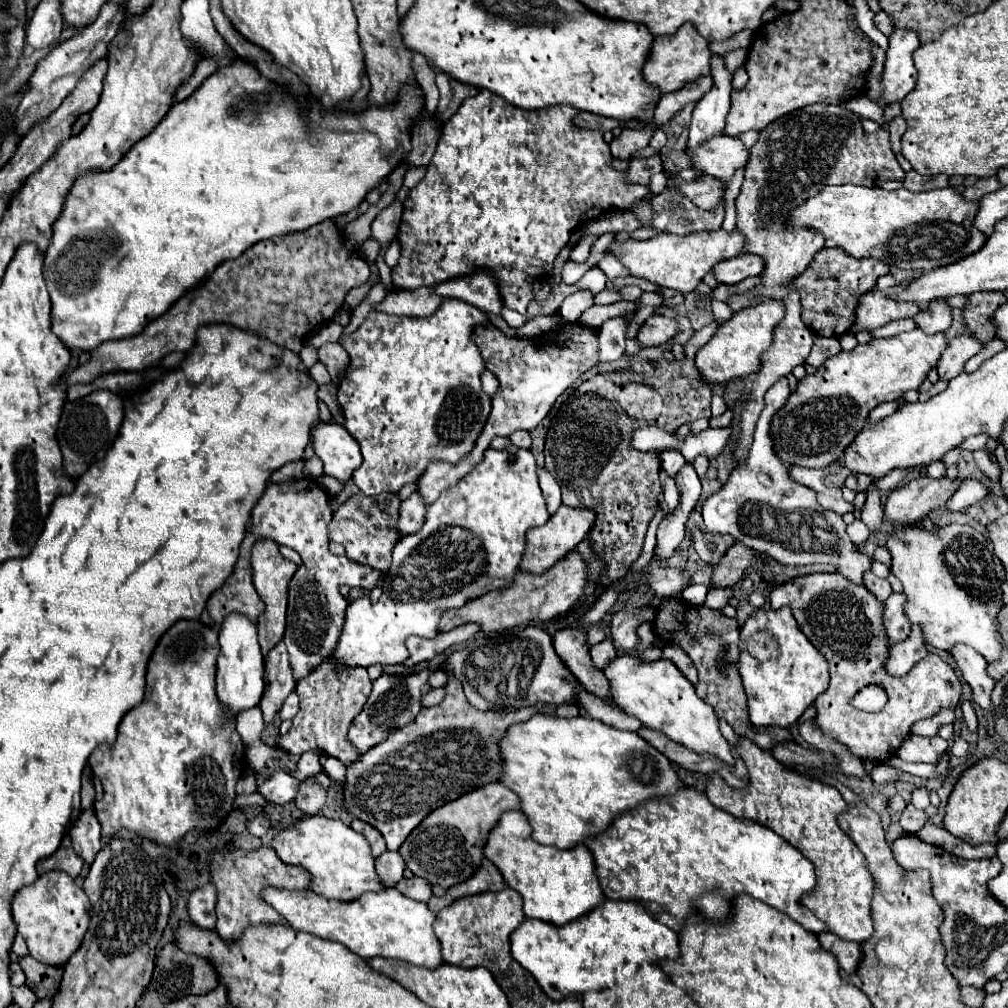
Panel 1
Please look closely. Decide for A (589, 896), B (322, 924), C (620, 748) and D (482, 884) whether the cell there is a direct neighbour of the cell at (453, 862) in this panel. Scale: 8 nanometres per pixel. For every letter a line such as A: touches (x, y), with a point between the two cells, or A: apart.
A: touches (494, 827)
B: apart
C: touches (514, 792)
D: touches (470, 877)

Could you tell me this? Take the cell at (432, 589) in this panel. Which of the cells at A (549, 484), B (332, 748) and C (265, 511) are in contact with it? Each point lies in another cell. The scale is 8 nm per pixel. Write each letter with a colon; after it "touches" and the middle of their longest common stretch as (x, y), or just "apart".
A: touches (541, 492)
B: touches (347, 665)
C: touches (340, 631)

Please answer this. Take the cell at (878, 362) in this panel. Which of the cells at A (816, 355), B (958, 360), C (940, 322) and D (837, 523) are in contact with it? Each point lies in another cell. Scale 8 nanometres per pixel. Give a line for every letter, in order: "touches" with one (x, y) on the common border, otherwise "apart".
A: touches (828, 358)
B: touches (942, 353)
C: touches (927, 332)
D: touches (772, 437)

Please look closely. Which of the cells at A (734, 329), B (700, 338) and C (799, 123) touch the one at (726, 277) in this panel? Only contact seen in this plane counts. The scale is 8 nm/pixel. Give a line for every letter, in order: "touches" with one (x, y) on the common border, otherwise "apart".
A: apart
B: apart
C: touches (759, 257)

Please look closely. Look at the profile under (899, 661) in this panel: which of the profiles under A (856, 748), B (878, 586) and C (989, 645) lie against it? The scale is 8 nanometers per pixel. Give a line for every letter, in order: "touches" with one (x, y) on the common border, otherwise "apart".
A: touches (893, 674)
B: apart
C: touches (922, 632)

